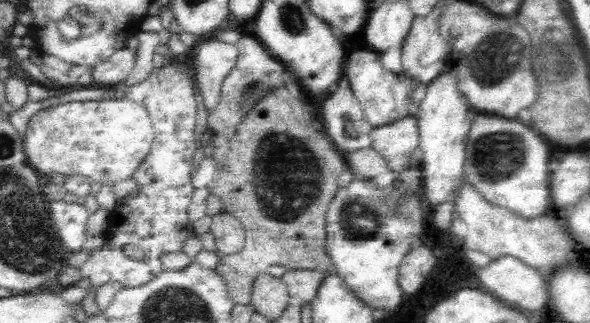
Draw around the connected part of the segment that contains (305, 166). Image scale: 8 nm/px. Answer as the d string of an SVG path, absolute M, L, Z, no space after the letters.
M279 84L278 86L279 87L273 87L271 91L267 91L259 101L253 103L253 107L241 117L241 121L238 121L232 136L213 135L212 137L210 163L214 177L207 188L210 193L214 193L220 197L222 201L222 210L233 214L242 223L245 237L242 251L228 256L220 254L219 261L214 270L218 272L218 276L226 285L227 297L230 301L239 305L247 306L251 303L252 285L249 283L253 283L254 277L258 273L267 272L267 267L269 267L269 265L281 265L287 269L311 268L312 270L328 273L332 272L334 267L329 254L324 248L326 238L325 214L331 200L335 197L336 191L339 189L339 177L343 173L346 173L346 162L343 154L334 146L334 143L327 137L326 133L324 133L323 124L313 117L306 100L302 97L297 97L297 93L293 95L293 91L297 91L295 87L285 84Z

